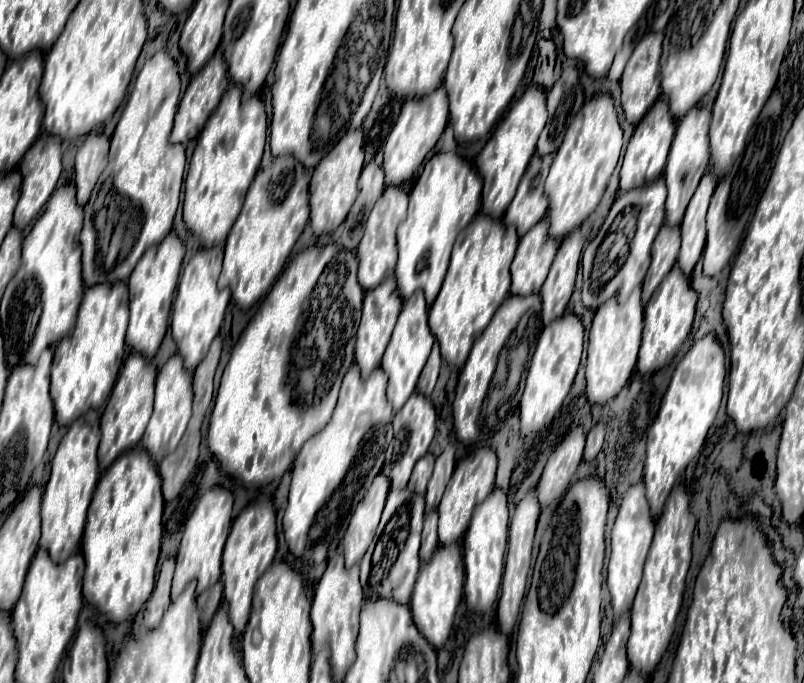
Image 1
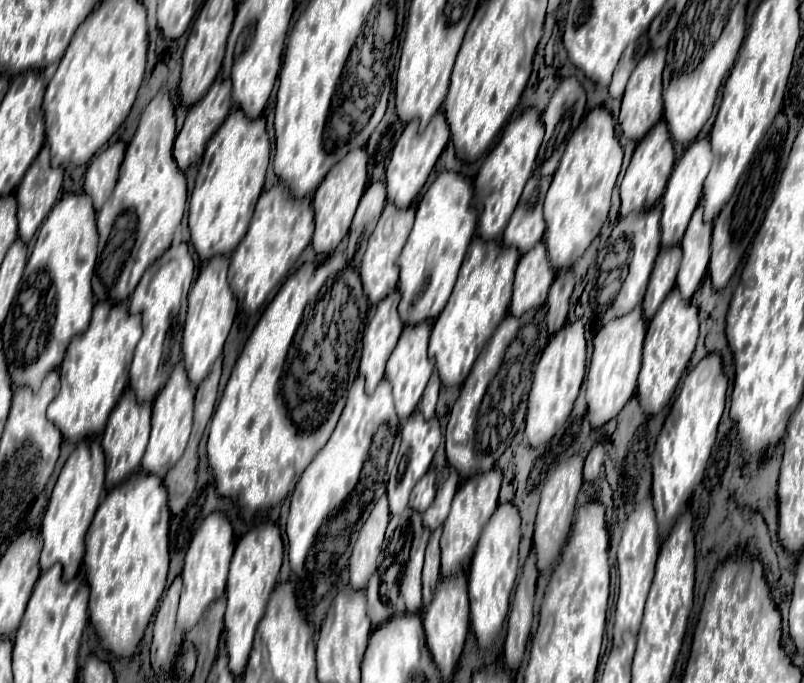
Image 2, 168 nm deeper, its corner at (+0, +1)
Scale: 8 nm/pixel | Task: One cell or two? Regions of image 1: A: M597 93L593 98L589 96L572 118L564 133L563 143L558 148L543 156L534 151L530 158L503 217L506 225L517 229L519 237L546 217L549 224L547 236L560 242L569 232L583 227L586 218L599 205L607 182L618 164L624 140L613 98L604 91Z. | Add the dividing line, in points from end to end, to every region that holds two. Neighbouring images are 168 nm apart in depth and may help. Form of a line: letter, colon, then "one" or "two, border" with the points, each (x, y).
A: two, border (553, 152), (544, 182), (544, 192), (547, 200), (546, 216)

